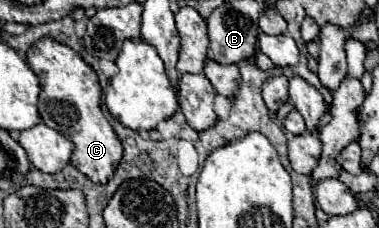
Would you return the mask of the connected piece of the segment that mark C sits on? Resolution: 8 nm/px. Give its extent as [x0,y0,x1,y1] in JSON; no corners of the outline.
[35,39,123,183]

